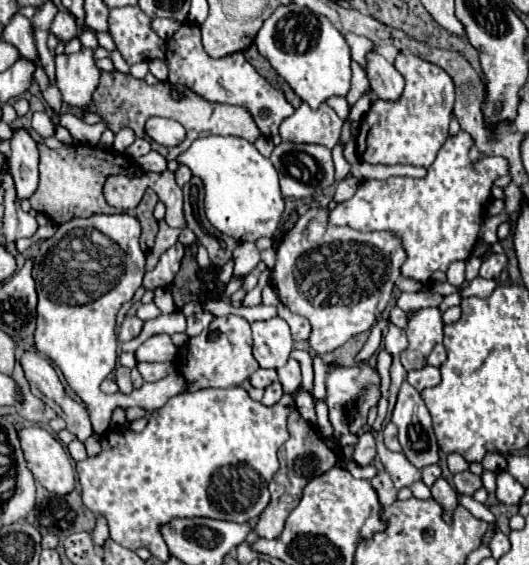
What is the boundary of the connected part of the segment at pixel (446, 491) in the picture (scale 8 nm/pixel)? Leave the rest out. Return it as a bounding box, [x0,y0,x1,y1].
[432,478,458,522]

